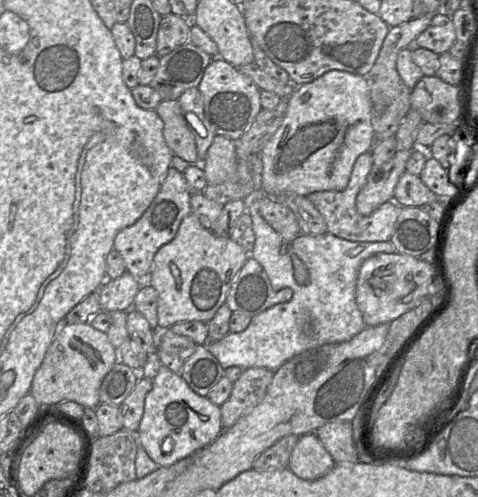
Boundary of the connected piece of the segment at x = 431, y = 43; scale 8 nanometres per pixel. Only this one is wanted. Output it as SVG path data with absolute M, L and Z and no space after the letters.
M438 11L427 28L416 37L414 45L440 55L447 52L456 40L452 16Z

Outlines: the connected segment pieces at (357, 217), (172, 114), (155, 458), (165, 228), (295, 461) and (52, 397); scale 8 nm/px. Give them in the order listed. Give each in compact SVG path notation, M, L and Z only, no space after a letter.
M371 152L361 154L354 166L347 187L342 191L318 191L313 192L307 198L313 203L325 220L327 232L354 242L388 242L391 240L396 220L401 207L393 200L380 205L369 216L363 216L356 209L356 197L367 182L367 177L372 169Z
M162 100L155 111L164 123L163 137L172 154L190 165L200 164L194 137L178 100Z
M161 365L152 382L152 389L145 397L144 412L139 424L138 434L141 445L153 462L161 467L170 466L202 450L217 439L223 430L220 406L213 404L207 397L197 395L180 374L170 371L163 365Z
M170 167L158 194L144 214L133 225L119 231L114 238L113 250L122 256L126 272L147 282L155 254L174 239L181 222L191 213L190 199L191 194L183 172Z
M315 433L300 436L287 468L304 480L316 480L328 473L335 461Z
M62 323L36 371L30 393L42 405L74 401L84 408L95 409L99 405L99 389L106 374L118 362L118 350L110 343L105 332L86 323Z

